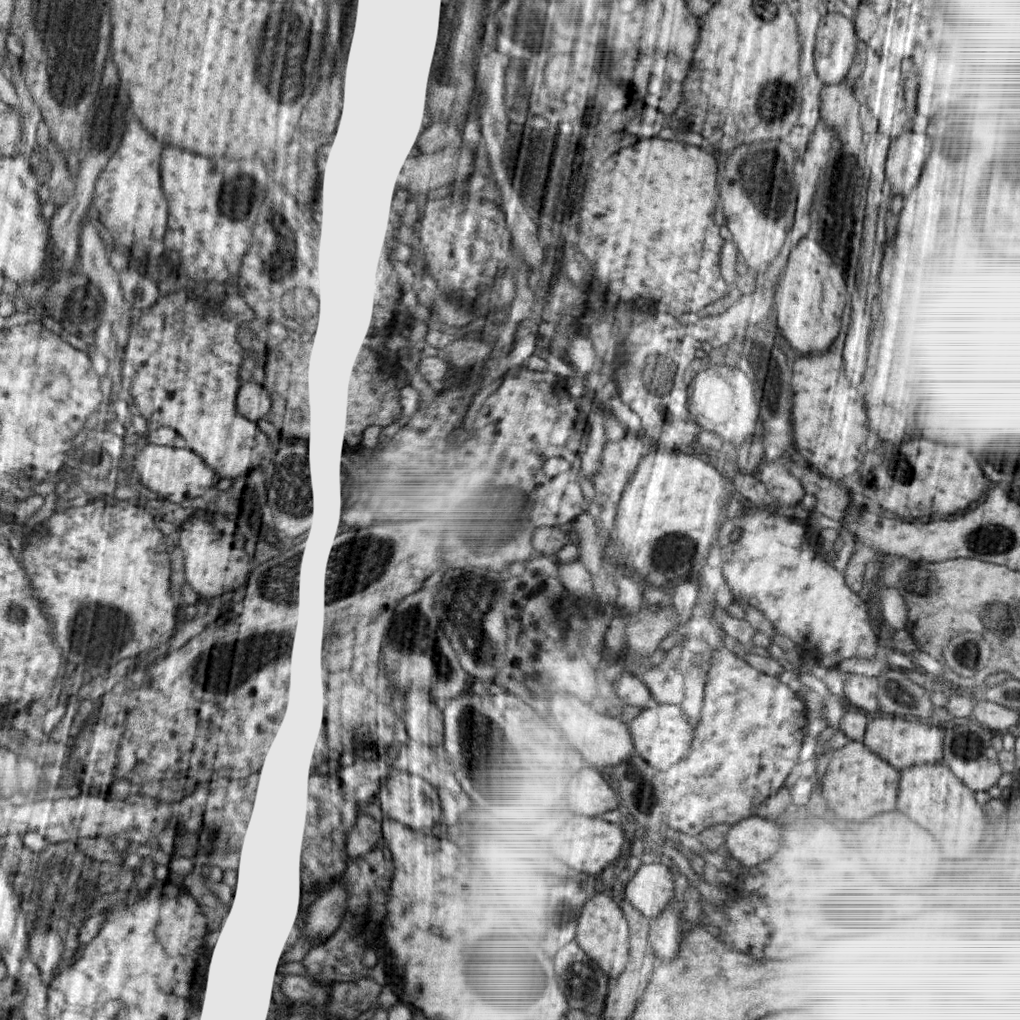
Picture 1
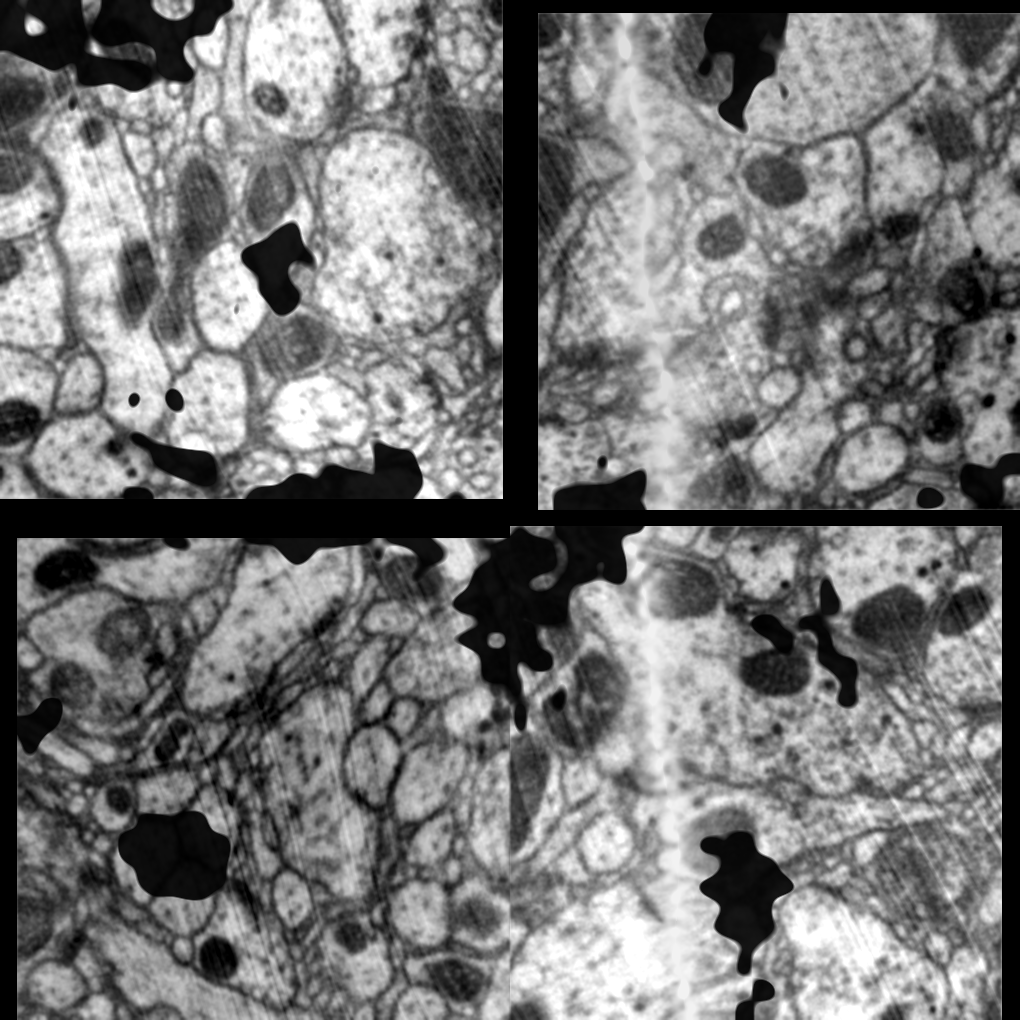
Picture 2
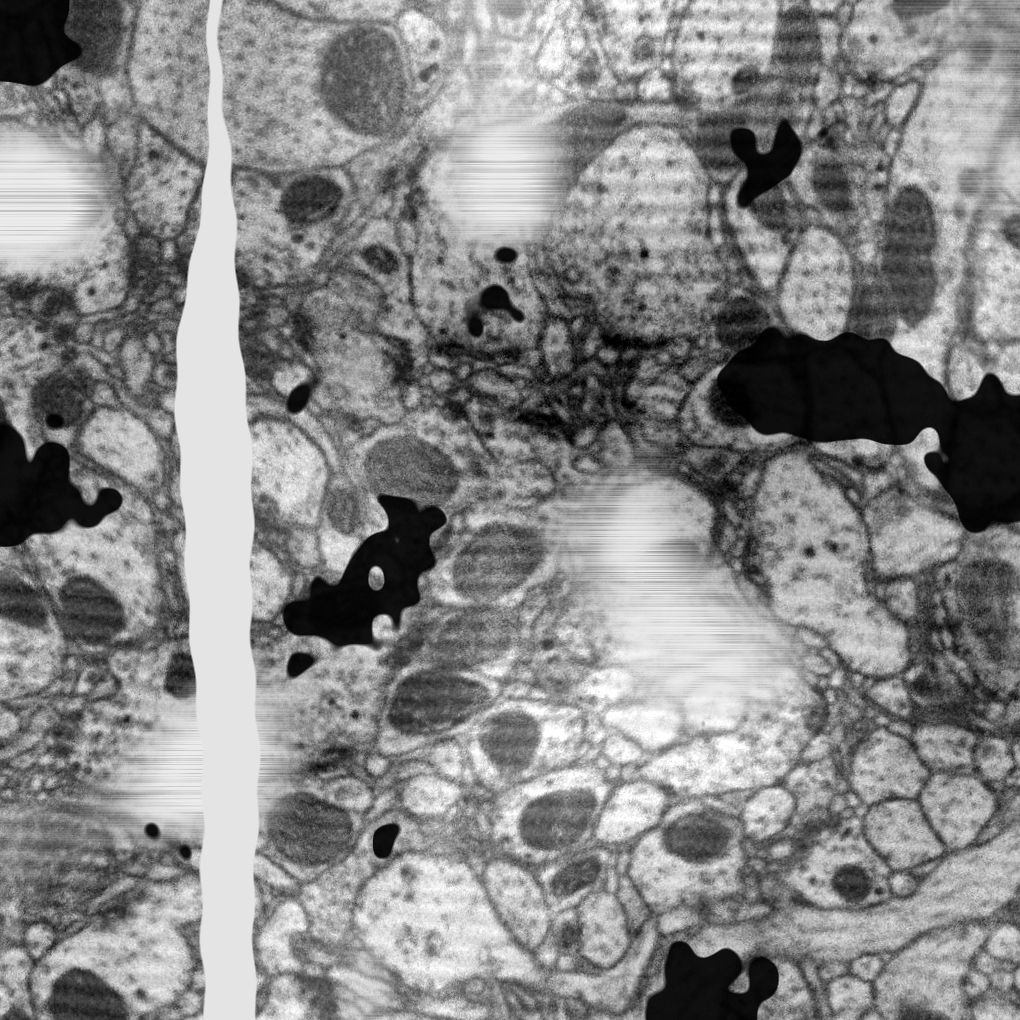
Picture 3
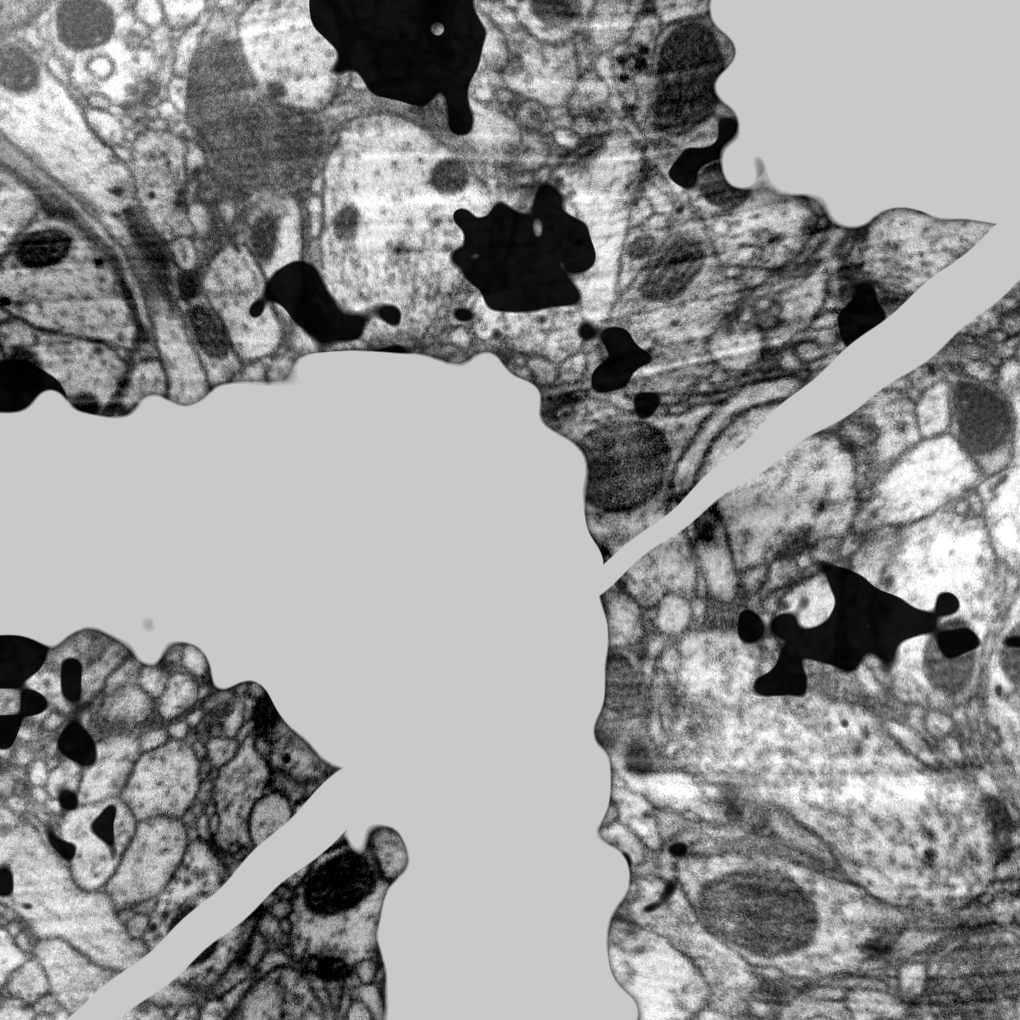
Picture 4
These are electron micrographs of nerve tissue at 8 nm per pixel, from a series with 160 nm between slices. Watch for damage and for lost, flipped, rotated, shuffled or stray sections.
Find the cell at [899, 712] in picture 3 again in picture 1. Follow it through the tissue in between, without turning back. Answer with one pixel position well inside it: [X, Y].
[860, 692]

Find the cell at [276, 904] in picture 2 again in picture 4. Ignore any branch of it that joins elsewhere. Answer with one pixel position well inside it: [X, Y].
[271, 825]

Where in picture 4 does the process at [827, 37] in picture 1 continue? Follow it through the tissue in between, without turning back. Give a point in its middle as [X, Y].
[183, 2]

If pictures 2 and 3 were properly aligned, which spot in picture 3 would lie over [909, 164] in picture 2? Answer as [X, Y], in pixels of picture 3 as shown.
[157, 191]

